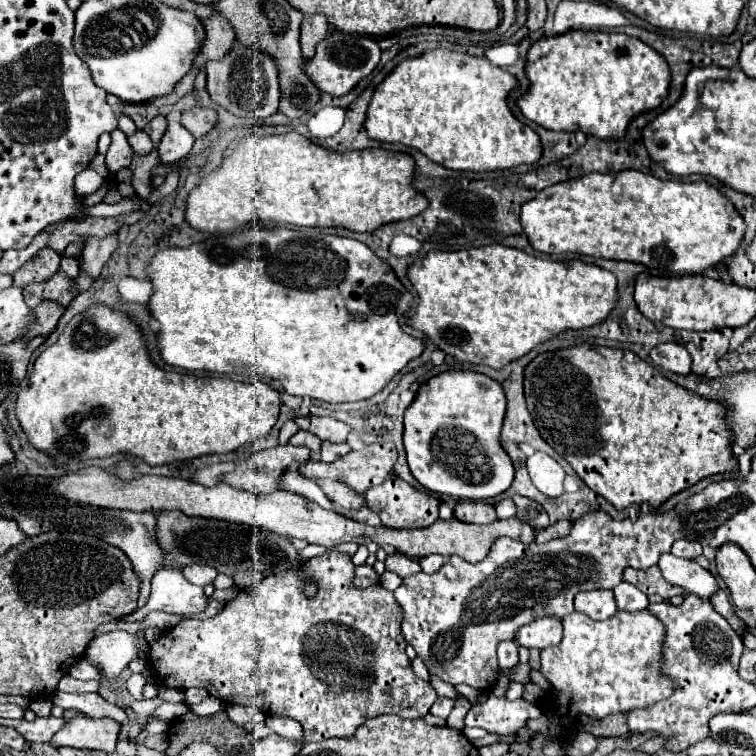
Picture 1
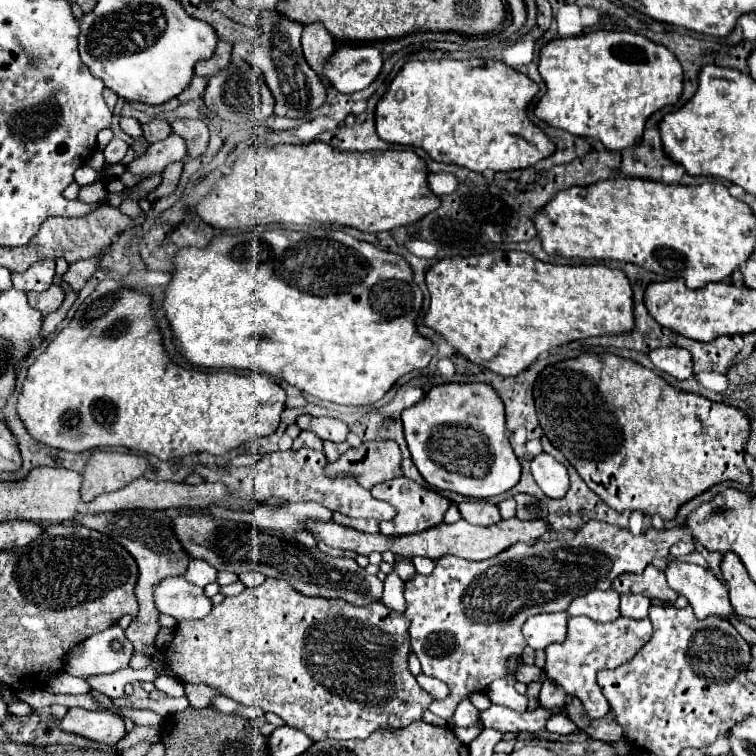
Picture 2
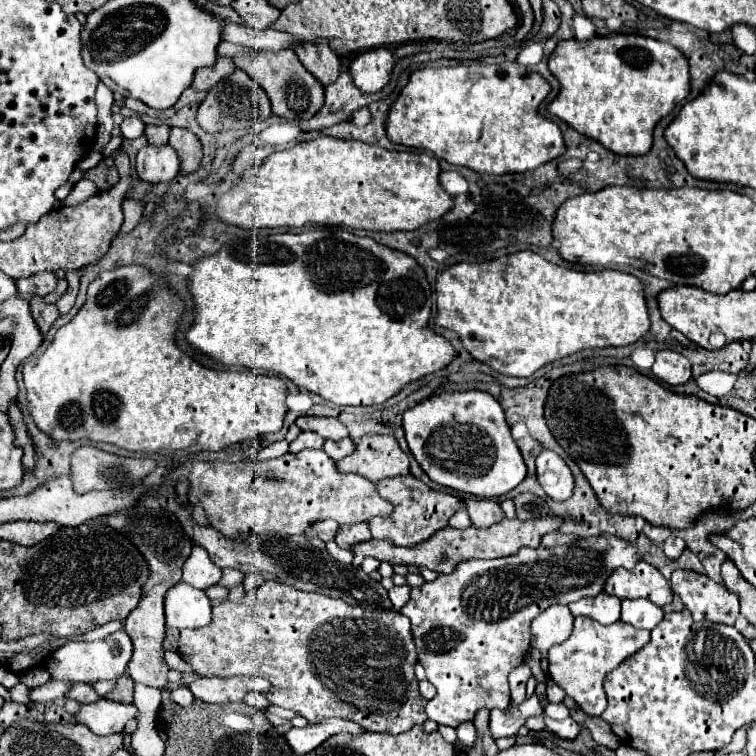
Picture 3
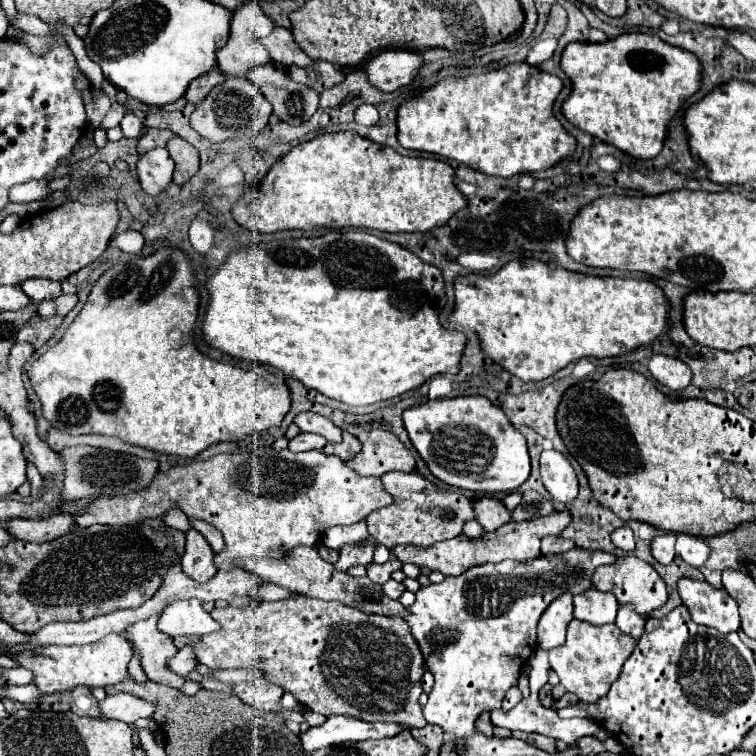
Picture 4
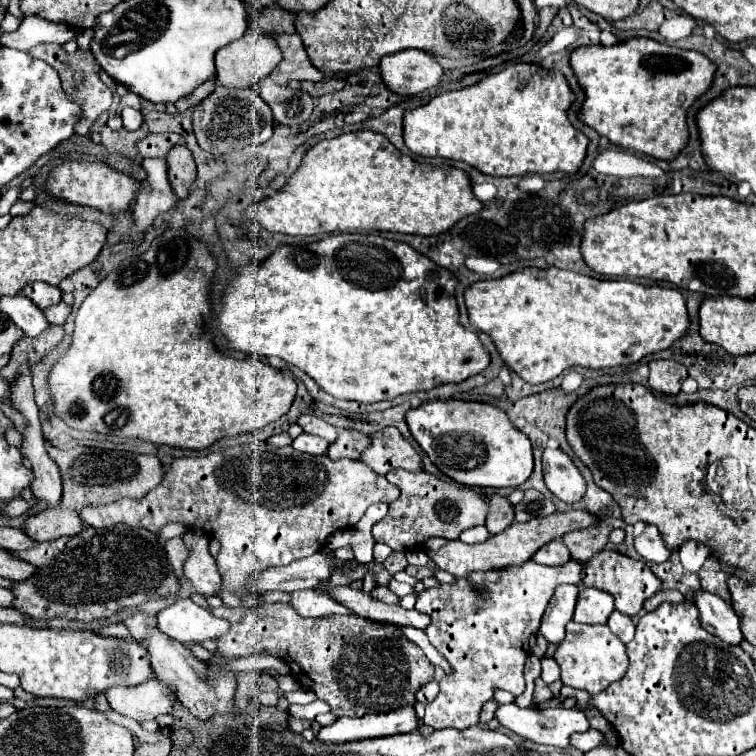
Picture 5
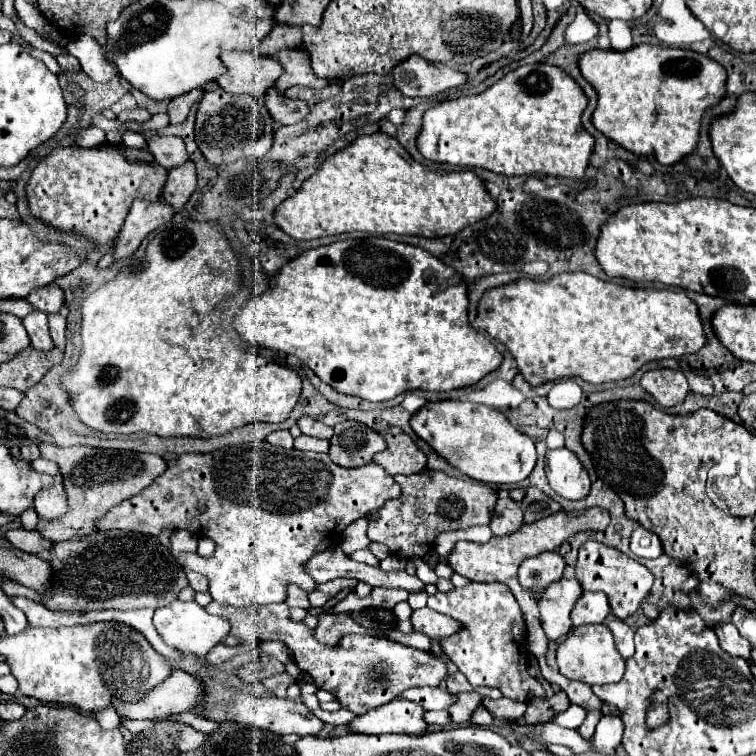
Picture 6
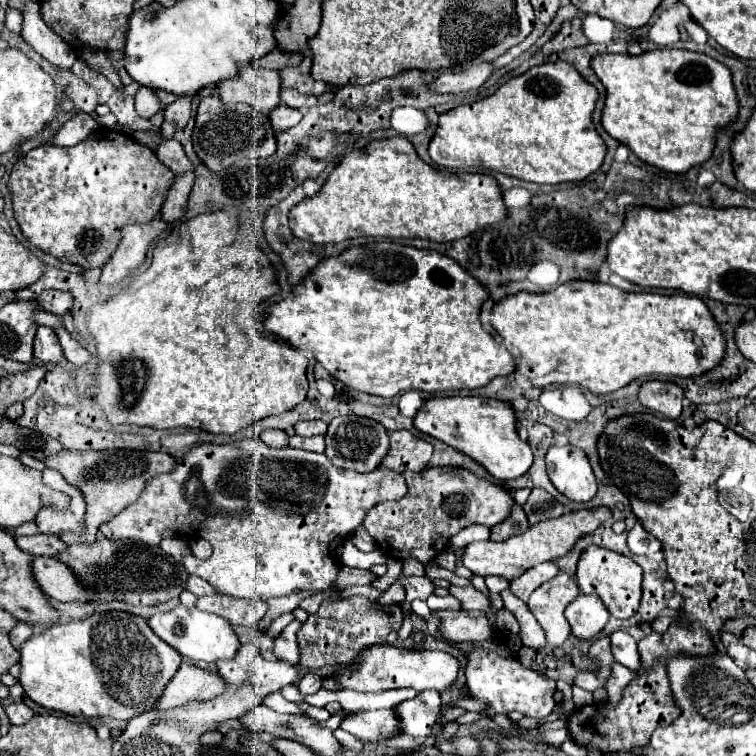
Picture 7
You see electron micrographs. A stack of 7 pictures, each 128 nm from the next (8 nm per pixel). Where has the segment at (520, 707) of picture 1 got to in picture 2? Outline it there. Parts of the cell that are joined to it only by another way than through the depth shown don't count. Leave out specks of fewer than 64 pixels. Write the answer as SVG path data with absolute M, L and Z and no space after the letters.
M492 704L488 710L480 712L480 724L484 728L496 728L500 732L540 732L546 720L560 714L560 708L536 708L526 712L514 712L510 708Z

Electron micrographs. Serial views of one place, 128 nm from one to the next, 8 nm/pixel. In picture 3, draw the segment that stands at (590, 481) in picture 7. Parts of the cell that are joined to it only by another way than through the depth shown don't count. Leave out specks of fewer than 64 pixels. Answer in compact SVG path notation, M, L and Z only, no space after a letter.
M552 450L540 452L536 458L538 482L552 500L568 500L574 490L574 476L568 464Z

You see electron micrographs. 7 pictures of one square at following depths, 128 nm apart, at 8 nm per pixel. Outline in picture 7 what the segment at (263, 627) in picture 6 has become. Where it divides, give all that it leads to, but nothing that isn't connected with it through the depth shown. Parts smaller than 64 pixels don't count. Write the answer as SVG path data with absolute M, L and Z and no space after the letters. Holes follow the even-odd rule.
M220 594L198 598L194 606L202 612L212 612L216 616L222 616L234 626L240 624L256 626L268 610L268 604L262 600L236 600L234 596L220 596ZM370 646L354 662L358 664L356 672L342 674L340 682L344 688L354 688L360 692L384 692L392 688L414 688L416 692L434 688L438 692L444 692L456 682L460 670L460 662L448 652L442 650L416 652L396 646Z

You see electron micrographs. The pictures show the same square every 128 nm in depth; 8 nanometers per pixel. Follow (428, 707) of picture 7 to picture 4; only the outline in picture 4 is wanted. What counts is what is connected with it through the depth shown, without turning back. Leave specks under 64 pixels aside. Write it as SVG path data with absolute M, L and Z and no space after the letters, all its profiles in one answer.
M332 716L322 726L312 726L308 732L302 732L300 740L306 752L314 752L330 744L390 738L402 730L406 730L404 724L372 724L352 716Z

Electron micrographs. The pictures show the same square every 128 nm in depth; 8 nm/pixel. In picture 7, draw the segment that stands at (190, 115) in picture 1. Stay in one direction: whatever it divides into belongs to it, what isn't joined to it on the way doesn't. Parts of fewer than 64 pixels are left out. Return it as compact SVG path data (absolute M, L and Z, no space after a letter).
M192 172L176 176L176 180L166 196L166 202L162 206L160 218L164 218L168 224L172 224L174 220L180 220L186 214L186 202L188 202L188 194L192 190L192 184L194 184Z

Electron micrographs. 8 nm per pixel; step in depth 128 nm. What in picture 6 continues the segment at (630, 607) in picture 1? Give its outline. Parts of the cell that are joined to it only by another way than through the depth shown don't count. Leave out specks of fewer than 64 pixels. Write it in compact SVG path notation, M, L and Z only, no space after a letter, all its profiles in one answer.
M608 616L610 618L610 624L608 628L612 630L614 634L614 642L616 642L616 650L620 652L620 656L624 660L628 660L634 652L634 630L630 626L626 626L620 618L616 616Z

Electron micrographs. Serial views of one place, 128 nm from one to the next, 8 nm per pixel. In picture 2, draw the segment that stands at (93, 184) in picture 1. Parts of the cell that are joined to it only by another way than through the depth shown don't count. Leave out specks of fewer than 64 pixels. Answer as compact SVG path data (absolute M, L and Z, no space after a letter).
M88 164L80 166L80 168L74 172L74 180L76 180L80 186L92 184L92 182L96 182L96 178L98 178L98 174L96 174Z

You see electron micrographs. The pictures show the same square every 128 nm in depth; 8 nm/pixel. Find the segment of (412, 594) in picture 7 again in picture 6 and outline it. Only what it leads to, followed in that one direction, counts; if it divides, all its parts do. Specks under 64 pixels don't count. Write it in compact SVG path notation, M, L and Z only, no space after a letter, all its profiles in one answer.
M340 546L324 550L312 556L308 564L308 574L316 582L328 582L334 578L356 578L370 586L380 588L404 588L408 592L422 592L424 582L418 576L410 576L406 570L384 572L380 566L368 566L350 560Z

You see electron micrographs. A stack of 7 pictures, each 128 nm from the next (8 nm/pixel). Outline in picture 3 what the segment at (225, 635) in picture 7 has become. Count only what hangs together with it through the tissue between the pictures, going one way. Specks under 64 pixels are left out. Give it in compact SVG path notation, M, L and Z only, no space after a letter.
M178 582L164 600L168 628L202 628L210 624L210 600L204 590Z

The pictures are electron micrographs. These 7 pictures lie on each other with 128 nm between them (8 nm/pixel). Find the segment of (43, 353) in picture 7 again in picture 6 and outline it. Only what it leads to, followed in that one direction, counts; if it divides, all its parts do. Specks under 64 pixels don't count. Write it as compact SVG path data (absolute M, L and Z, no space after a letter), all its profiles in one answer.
M34 310L32 314L28 314L26 318L22 318L28 336L32 340L32 348L40 350L40 352L48 352L54 348L52 338L50 338L50 330L48 330L48 320L46 314L40 310Z

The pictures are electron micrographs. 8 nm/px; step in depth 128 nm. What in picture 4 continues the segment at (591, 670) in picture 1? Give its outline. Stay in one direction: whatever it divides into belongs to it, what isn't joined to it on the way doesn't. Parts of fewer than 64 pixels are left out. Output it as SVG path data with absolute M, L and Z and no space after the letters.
M572 620L568 624L566 642L550 650L550 664L560 678L560 684L568 692L576 694L582 702L598 702L610 690L612 682L620 676L624 662L634 650L634 644L636 640L620 632L616 624L592 626L580 620Z

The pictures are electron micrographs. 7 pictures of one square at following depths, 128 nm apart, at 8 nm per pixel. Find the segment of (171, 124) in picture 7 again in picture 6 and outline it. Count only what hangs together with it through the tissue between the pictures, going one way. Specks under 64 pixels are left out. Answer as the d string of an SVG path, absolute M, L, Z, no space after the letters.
M192 90L192 92L184 94L184 96L172 98L170 104L168 104L170 124L180 124L180 122L184 122L186 116L188 116L188 112L190 112L190 108L192 108L196 102L200 102L202 94L204 94L202 90Z

